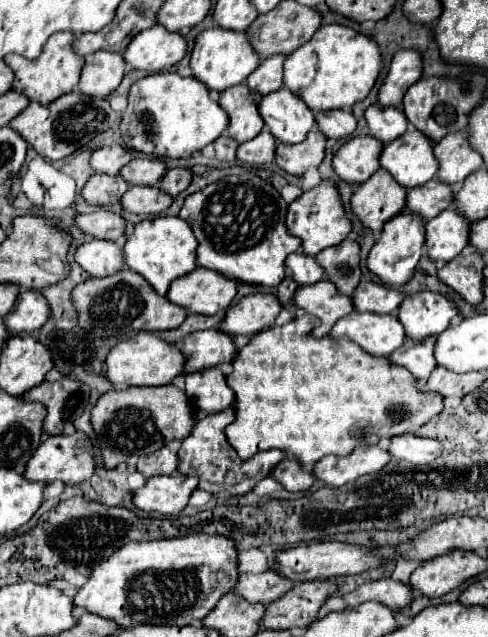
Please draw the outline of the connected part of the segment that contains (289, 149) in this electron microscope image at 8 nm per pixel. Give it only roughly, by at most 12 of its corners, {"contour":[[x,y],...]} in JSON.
{"contour":[[312,128],[300,144],[278,144],[276,164],[302,176],[324,160],[326,136]]}

